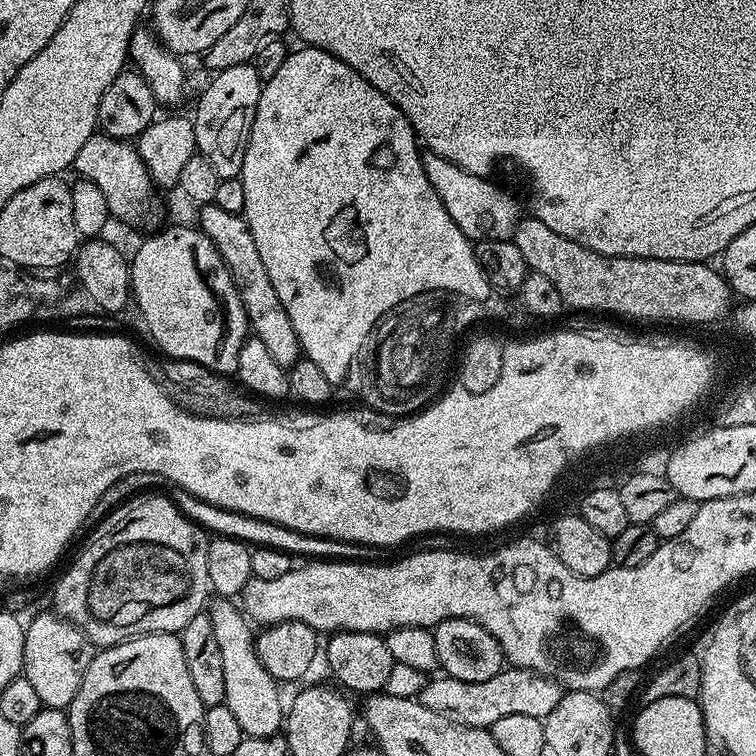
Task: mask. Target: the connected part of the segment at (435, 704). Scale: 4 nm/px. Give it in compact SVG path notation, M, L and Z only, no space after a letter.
M505 666L494 678L486 678L486 682L462 682L453 676L437 675L429 679L421 689L418 699L422 706L434 710L434 714L442 714L450 718L450 722L458 722L462 726L491 729L498 718L507 718L510 714L527 714L529 718L543 721L545 716L558 706L562 689L556 680L531 672L525 668Z

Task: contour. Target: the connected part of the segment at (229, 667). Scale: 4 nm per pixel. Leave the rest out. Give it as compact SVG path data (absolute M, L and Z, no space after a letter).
M228 598L213 599L207 605L206 615L214 626L214 639L217 640L218 650L222 654L222 671L226 677L225 706L232 711L234 718L238 718L238 726L242 726L245 737L266 738L277 735L286 715L285 705L280 705L281 685L258 658L253 625L246 619L243 611Z

